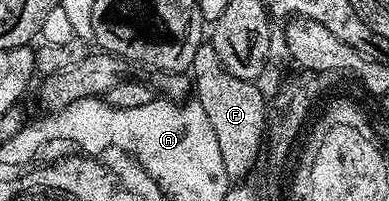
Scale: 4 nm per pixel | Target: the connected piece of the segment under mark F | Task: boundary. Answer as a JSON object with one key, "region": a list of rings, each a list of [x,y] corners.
{"region":[[[209,41],[203,43],[203,47],[195,49],[194,60],[190,63],[192,91],[193,94],[198,94],[195,95],[196,101],[204,109],[208,125],[212,125],[212,133],[216,133],[220,157],[224,157],[226,176],[231,181],[242,181],[257,163],[259,166],[260,156],[264,151],[264,140],[268,135],[266,99],[257,87],[257,82],[228,73],[228,69],[222,66],[214,44]]]}

